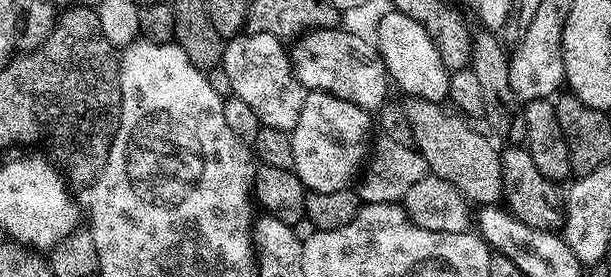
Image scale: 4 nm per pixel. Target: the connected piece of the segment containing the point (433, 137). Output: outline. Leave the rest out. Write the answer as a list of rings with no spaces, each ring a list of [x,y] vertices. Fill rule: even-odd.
[[[406,98],[403,106],[407,121],[411,125],[413,146],[423,157],[423,161],[427,161],[432,174],[455,185],[466,200],[474,204],[477,202],[477,205],[493,205],[502,198],[501,158],[498,148],[489,144],[489,135],[475,133],[460,114],[452,110],[444,111],[446,108],[440,103]]]

